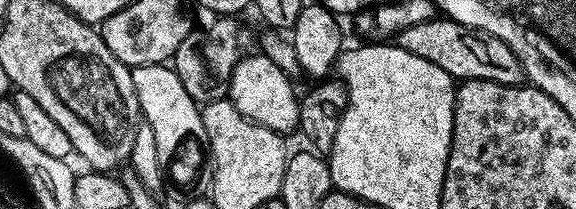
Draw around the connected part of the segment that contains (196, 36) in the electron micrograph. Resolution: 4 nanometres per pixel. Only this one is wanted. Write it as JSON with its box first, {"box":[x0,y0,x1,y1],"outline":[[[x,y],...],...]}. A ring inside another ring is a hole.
{"box":[173,16,239,104],"outline":[[[219,16],[204,30],[192,29],[185,40],[175,49],[173,72],[185,84],[185,92],[194,102],[206,104],[227,98],[227,89],[231,86],[231,73],[235,70],[235,61],[239,58],[239,26],[234,17]]]}

